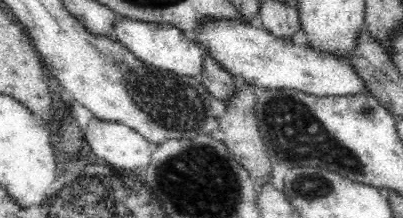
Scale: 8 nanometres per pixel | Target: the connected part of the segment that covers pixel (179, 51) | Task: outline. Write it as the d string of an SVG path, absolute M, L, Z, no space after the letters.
M120 16L116 18L114 26L116 39L136 57L139 57L141 62L147 63L147 66L155 66L167 72L199 79L203 70L203 55L206 51L199 47L197 42L187 39L183 32L170 22L147 22L142 19Z

